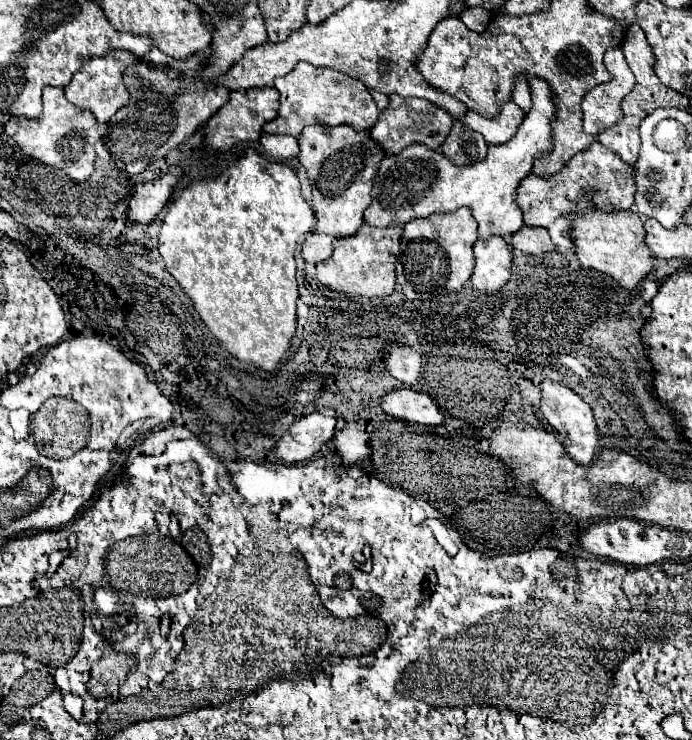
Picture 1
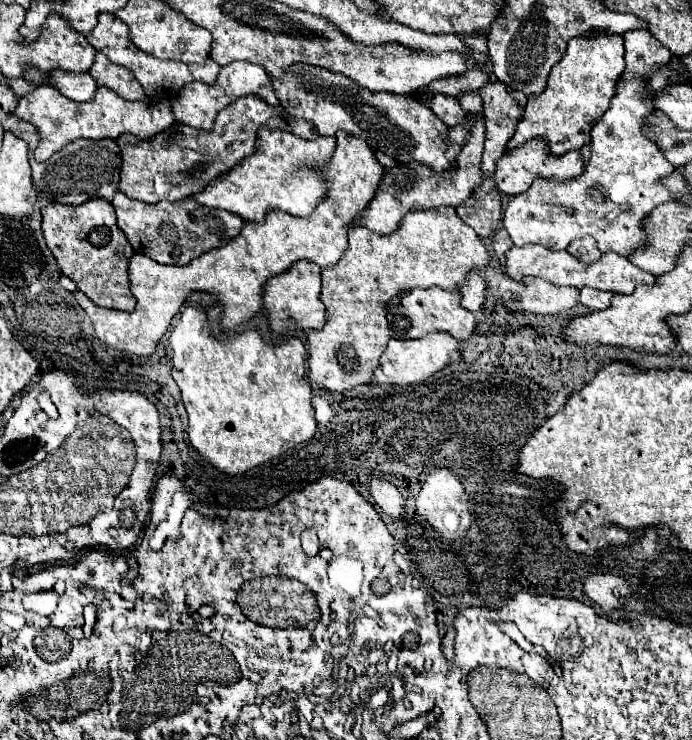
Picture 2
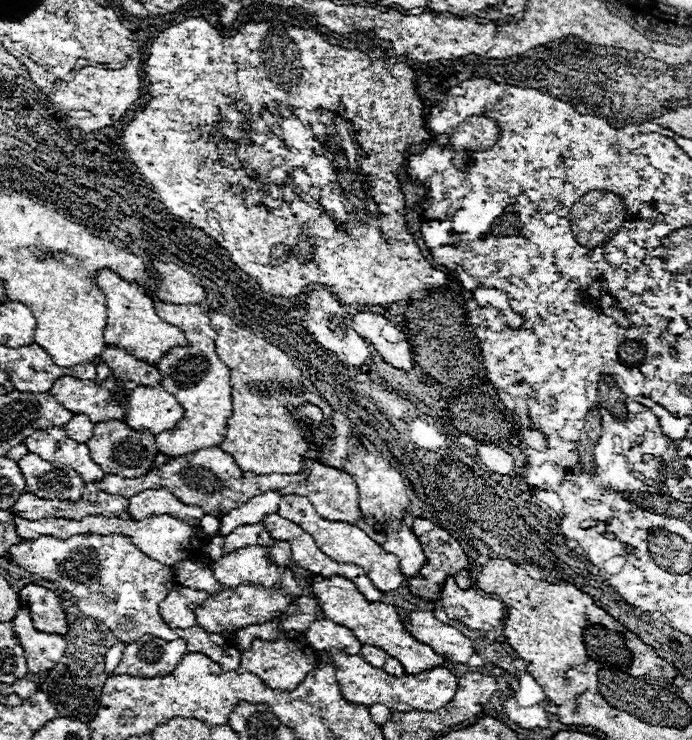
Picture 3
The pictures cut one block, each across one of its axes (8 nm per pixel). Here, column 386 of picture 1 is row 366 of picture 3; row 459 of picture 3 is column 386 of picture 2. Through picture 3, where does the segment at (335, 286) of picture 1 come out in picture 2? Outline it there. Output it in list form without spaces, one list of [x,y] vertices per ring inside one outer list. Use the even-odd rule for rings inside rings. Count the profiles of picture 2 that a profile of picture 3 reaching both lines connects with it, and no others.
[[[440,206],[432,210],[410,210],[398,230],[390,234],[376,234],[368,228],[354,228],[348,232],[348,250],[334,268],[322,270],[322,302],[326,306],[326,324],[320,330],[306,330],[308,348],[308,378],[326,390],[352,390],[360,384],[370,384],[374,380],[374,370],[378,368],[380,354],[384,352],[388,340],[392,338],[392,328],[386,316],[386,304],[400,292],[412,288],[438,286],[444,290],[456,290],[464,284],[466,272],[470,268],[484,270],[488,266],[490,254],[482,246],[478,234],[460,220],[456,208]]]

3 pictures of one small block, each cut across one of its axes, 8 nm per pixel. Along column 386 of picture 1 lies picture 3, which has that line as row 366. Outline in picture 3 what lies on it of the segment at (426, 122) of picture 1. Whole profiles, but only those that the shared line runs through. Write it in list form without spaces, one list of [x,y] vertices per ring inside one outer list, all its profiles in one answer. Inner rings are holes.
[[[108,344],[102,356],[96,356],[92,362],[106,364],[112,370],[112,374],[118,378],[118,384],[124,390],[134,390],[136,386],[158,386],[162,380],[156,366],[144,360],[138,360],[124,348],[118,348],[112,344]]]

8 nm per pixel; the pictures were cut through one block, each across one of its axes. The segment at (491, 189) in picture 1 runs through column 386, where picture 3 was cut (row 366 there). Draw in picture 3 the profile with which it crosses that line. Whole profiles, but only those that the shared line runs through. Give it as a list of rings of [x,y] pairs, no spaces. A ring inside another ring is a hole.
[[[158,298],[154,300],[154,306],[160,318],[178,326],[186,336],[186,346],[174,346],[156,362],[156,368],[162,374],[160,384],[184,406],[184,416],[180,418],[176,428],[164,430],[156,436],[158,450],[174,458],[180,454],[190,454],[192,450],[200,450],[204,446],[220,446],[226,434],[226,420],[232,414],[232,384],[228,366],[224,366],[224,362],[216,354],[214,342],[218,334],[210,326],[208,318],[208,310],[212,310],[212,306],[208,302],[178,306],[172,302],[160,302]]]

